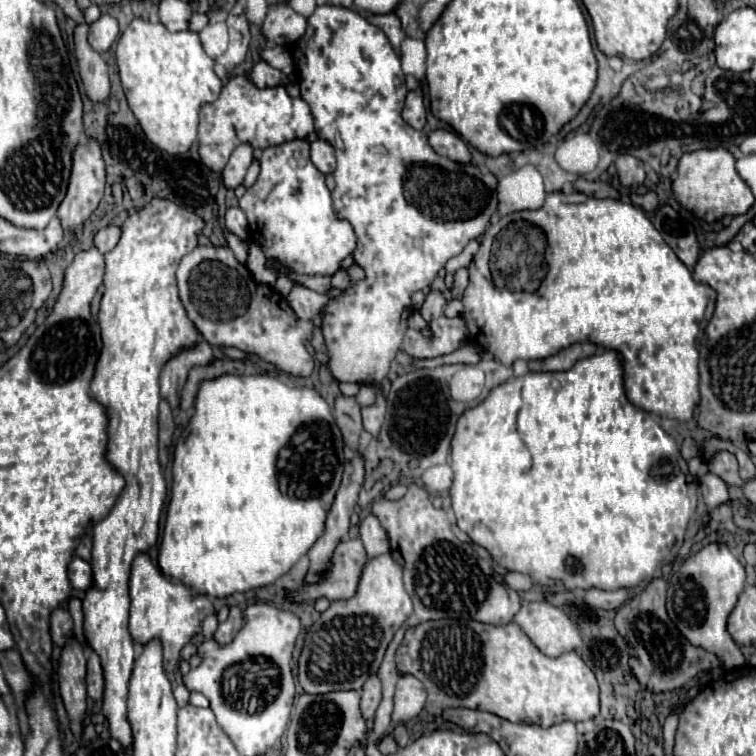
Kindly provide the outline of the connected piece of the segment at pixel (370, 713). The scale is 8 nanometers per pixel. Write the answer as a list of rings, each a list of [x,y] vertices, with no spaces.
[[[373,675],[369,677],[369,681],[365,681],[363,695],[361,695],[361,713],[365,721],[373,721],[379,701],[381,701],[381,681],[377,675]]]

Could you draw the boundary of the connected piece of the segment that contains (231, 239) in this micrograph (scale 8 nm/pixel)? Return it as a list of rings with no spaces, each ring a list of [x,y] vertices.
[[[225,231],[225,239],[227,239],[227,245],[233,249],[235,257],[237,257],[241,263],[245,263],[245,259],[247,259],[247,245],[241,243],[241,241],[239,241],[233,233],[229,233],[229,231]]]

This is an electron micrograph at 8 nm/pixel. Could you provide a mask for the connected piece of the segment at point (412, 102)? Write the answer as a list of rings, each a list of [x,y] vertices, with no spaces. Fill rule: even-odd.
[[[409,91],[405,107],[403,107],[403,119],[405,123],[409,123],[413,129],[423,129],[425,127],[425,105],[423,105],[423,97],[415,91]]]

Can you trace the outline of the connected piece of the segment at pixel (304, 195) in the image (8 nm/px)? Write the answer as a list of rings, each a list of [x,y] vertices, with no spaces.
[[[311,135],[305,139],[287,141],[275,147],[267,147],[261,155],[261,173],[253,187],[245,191],[245,195],[239,199],[241,209],[245,211],[245,217],[249,221],[249,235],[251,241],[255,241],[267,257],[279,259],[281,263],[289,265],[297,275],[333,275],[339,269],[339,263],[353,253],[357,237],[353,233],[353,227],[349,221],[339,219],[329,189],[325,187],[325,175],[315,169],[315,165],[309,159],[309,145]]]

